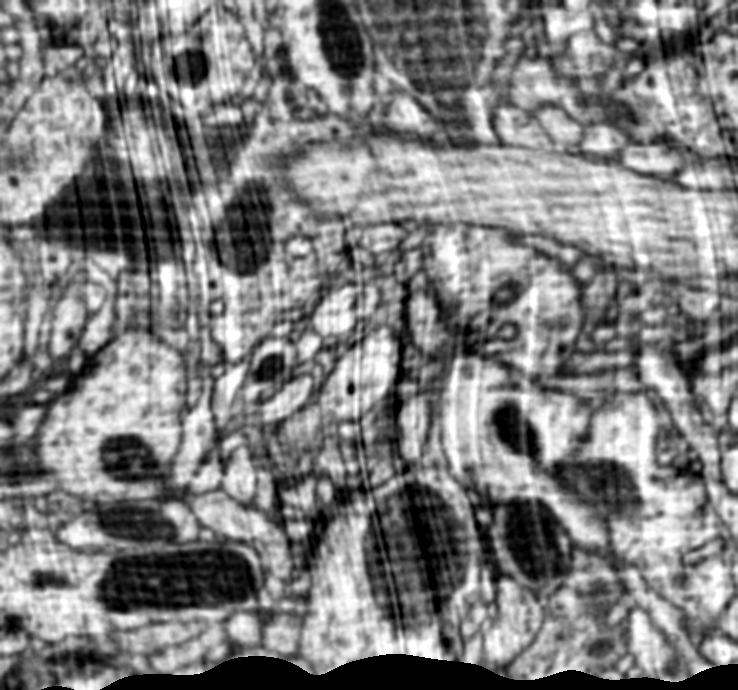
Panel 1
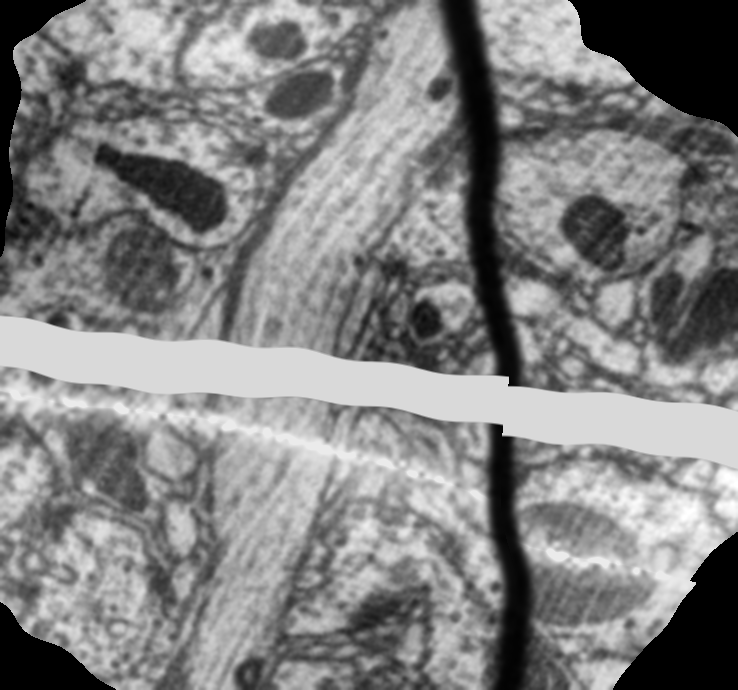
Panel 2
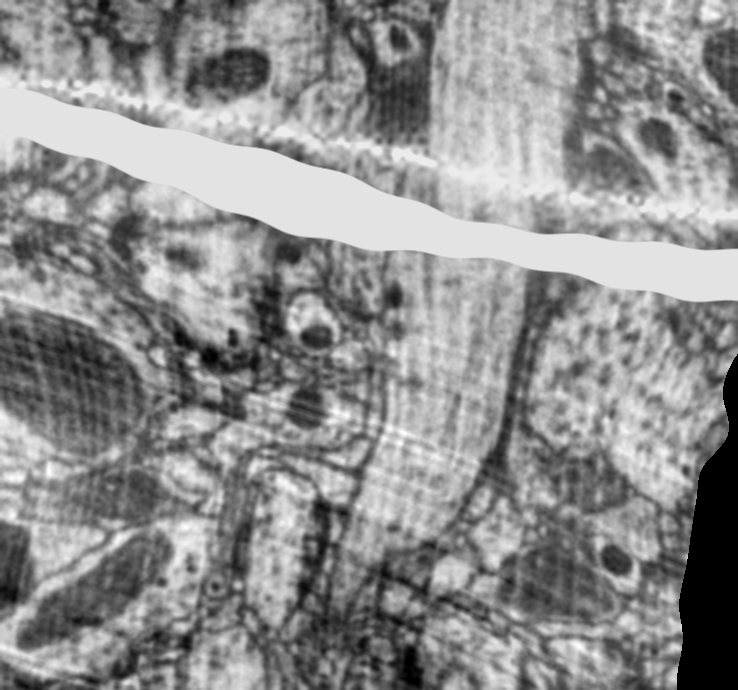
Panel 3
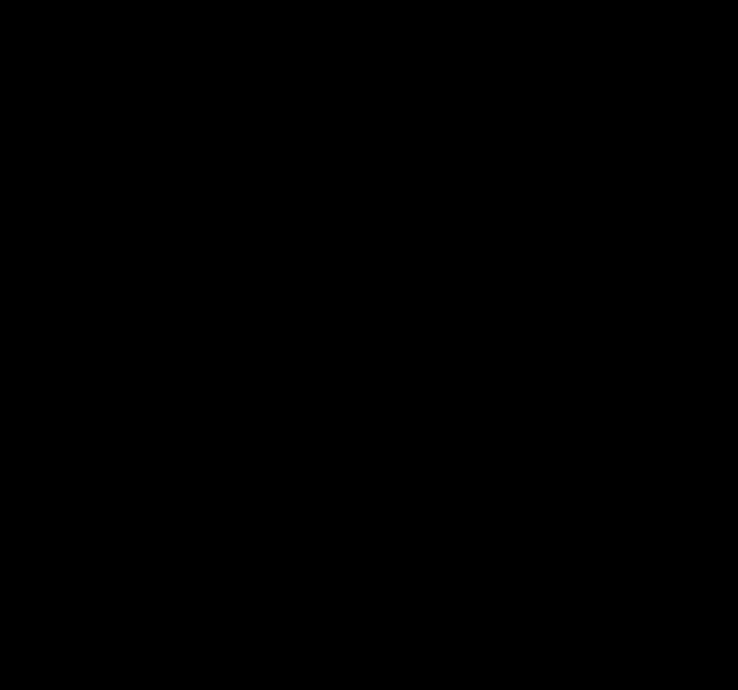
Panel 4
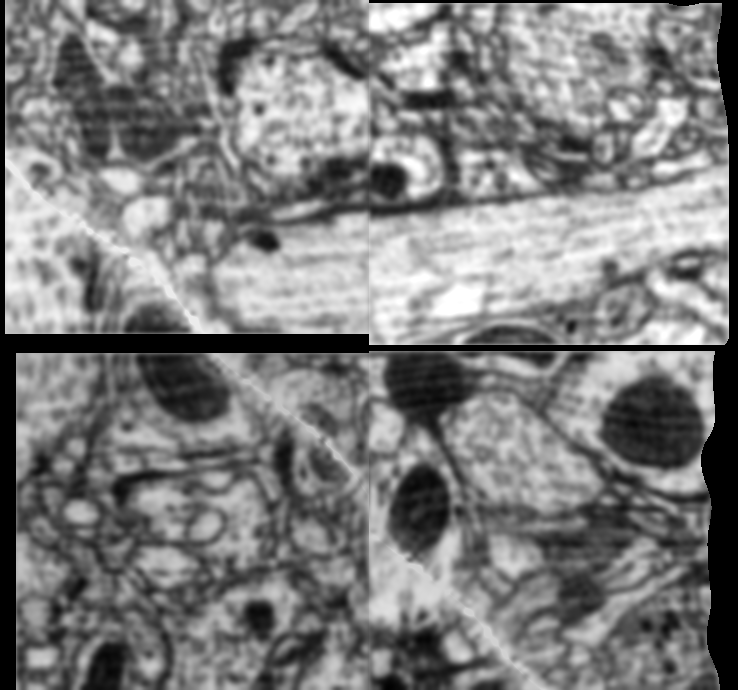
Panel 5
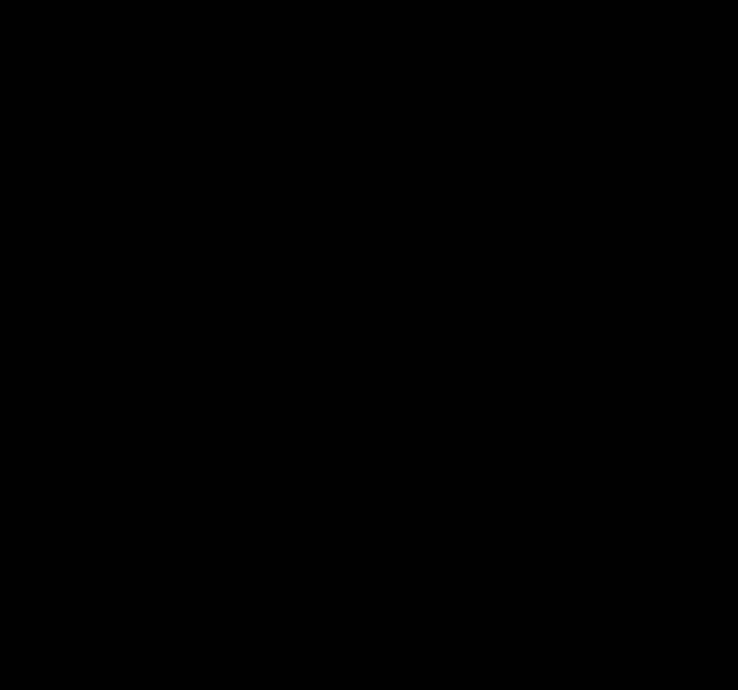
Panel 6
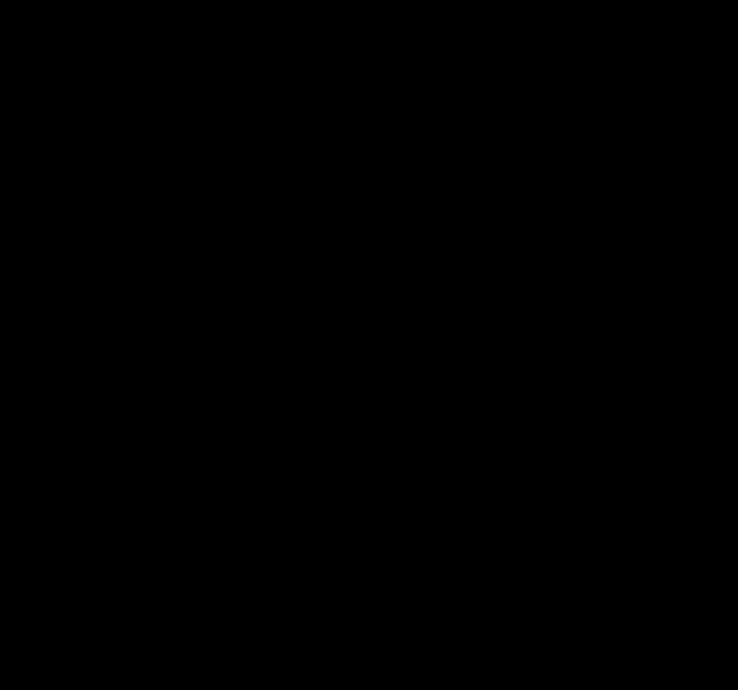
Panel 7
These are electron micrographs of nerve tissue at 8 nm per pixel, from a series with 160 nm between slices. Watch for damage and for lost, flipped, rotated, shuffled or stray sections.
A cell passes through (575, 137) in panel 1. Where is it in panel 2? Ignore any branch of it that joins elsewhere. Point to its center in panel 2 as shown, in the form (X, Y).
(167, 455)

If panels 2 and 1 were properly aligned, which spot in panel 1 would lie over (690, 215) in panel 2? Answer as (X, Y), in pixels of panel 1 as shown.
(83, 517)

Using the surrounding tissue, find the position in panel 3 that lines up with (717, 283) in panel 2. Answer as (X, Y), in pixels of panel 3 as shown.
(85, 42)

